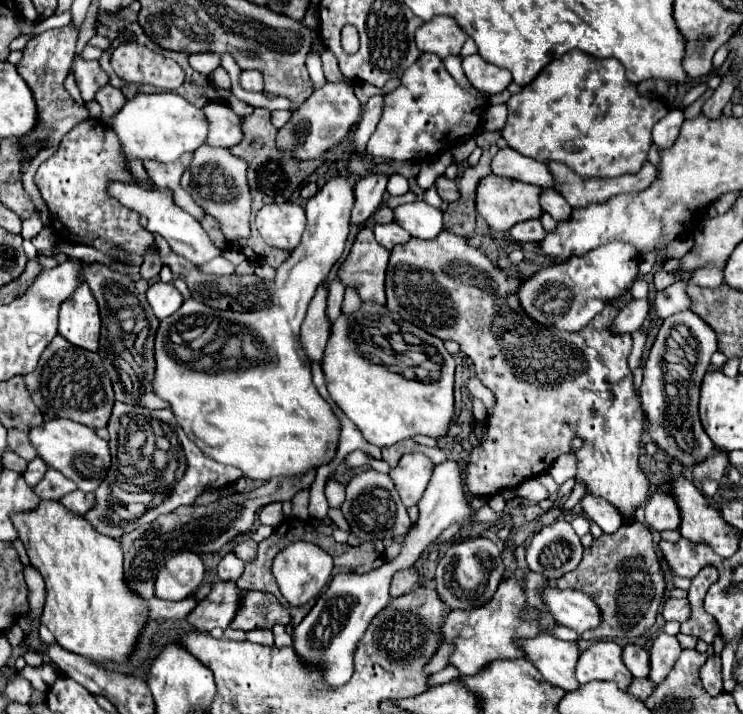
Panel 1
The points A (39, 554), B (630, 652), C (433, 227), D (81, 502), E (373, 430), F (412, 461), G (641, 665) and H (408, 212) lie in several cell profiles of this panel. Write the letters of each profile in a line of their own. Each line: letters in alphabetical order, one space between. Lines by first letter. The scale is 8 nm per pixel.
A
B G
C H
D
E
F

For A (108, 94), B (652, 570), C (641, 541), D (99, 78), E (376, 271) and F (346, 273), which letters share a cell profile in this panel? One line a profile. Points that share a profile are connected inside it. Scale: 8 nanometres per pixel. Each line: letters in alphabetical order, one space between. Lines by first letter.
A
B C
D
E F

